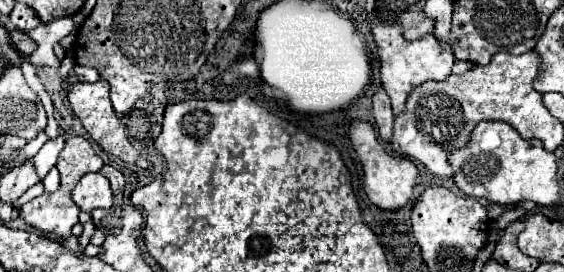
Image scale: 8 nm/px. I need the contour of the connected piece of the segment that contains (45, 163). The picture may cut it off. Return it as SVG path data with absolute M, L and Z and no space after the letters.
M59 128L59 135L53 140L47 140L43 144L43 148L37 152L37 156L33 158L33 164L35 164L35 170L37 170L37 176L39 180L43 180L47 176L47 172L55 166L57 162L57 156L59 152L63 150L65 146L65 136L62 128Z

